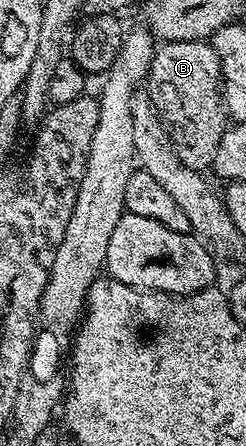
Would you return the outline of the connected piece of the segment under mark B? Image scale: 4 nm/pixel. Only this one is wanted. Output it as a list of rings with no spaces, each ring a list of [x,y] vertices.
[[[169,40],[157,47],[146,81],[146,95],[156,109],[156,115],[170,129],[172,147],[180,161],[195,172],[203,173],[211,169],[214,153],[218,151],[218,142],[226,127],[226,113],[222,103],[222,85],[218,54],[208,40]]]

